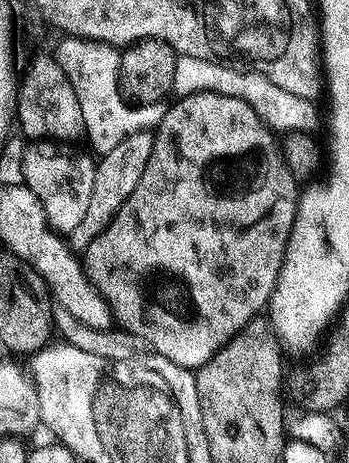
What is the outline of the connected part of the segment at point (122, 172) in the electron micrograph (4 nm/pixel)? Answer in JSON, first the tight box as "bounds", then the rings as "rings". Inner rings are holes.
{"bounds":[67,130,153,252],"rings":[[[140,130],[115,144],[111,152],[100,155],[96,159],[95,180],[91,184],[91,201],[87,204],[87,216],[67,236],[67,243],[74,252],[83,252],[111,224],[111,220],[123,208],[127,196],[135,192],[139,180],[143,177],[143,168],[147,168],[147,160],[151,160],[153,134],[148,130]]]}

